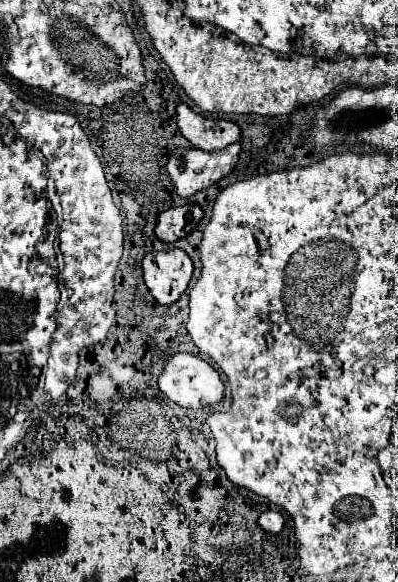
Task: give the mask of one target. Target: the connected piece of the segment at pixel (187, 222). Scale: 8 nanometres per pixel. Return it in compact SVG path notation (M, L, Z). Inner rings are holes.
M197 203L169 207L169 209L157 213L155 235L161 241L173 243L173 241L185 237L201 221L201 217L203 217L203 209Z

